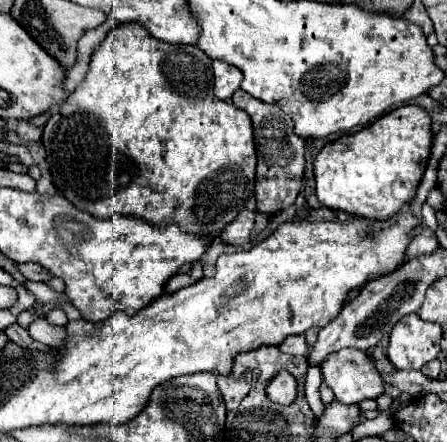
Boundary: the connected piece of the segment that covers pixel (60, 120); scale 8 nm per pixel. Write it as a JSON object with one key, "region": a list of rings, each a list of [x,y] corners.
{"region":[[[120,24],[116,26],[94,50],[90,68],[82,80],[82,84],[68,96],[68,100],[50,116],[44,130],[44,150],[46,150],[46,162],[48,172],[52,176],[52,184],[56,190],[70,200],[78,210],[88,212],[94,218],[112,218],[114,214],[120,216],[136,216],[148,224],[156,224],[158,228],[166,228],[170,224],[176,224],[182,232],[194,234],[194,236],[212,236],[222,232],[248,204],[248,200],[254,196],[254,172],[256,172],[256,150],[254,150],[254,138],[252,138],[252,122],[250,116],[234,108],[234,104],[228,104],[224,100],[218,100],[214,96],[214,80],[212,80],[212,60],[200,52],[196,46],[184,46],[184,44],[168,44],[154,40],[144,28],[138,28],[138,24]]]}

